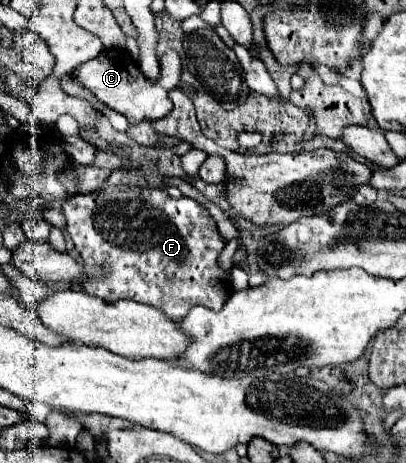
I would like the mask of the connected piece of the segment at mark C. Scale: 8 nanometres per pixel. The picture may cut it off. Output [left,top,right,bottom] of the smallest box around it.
[73,49,181,125]

